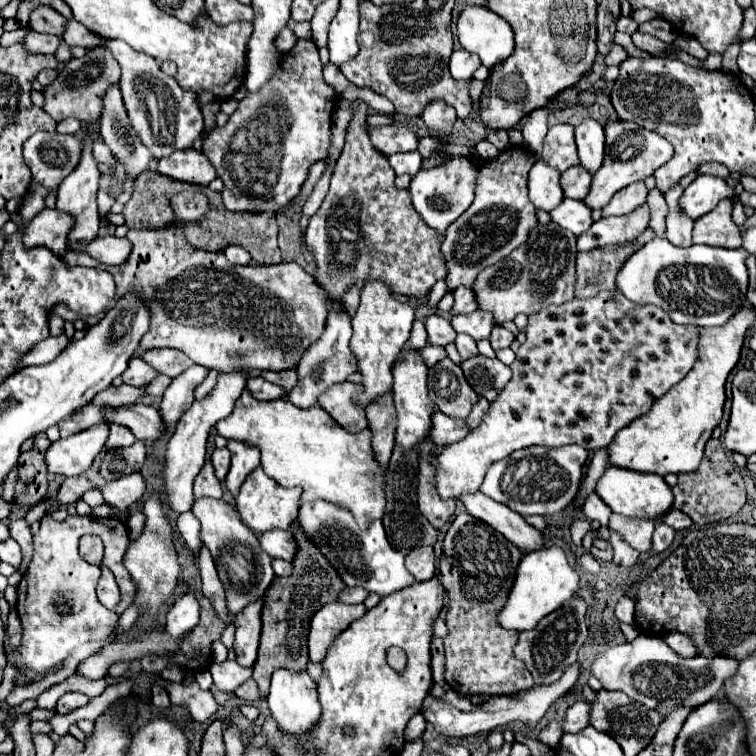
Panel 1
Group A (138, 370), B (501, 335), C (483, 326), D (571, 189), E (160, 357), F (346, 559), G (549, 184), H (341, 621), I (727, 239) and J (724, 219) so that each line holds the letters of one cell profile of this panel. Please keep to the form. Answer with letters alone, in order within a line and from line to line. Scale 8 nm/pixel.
A
B
C
D
E
F
G
H
I J

